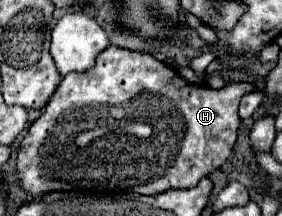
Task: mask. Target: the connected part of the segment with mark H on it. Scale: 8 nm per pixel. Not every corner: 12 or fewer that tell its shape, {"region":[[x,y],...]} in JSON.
{"region":[[108,46],[62,78],[20,186],[152,196],[230,156],[255,86]]}

